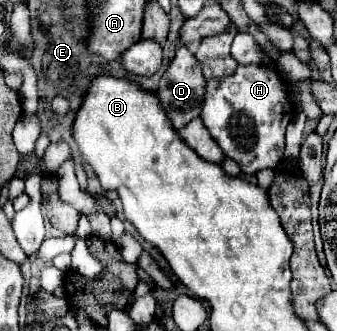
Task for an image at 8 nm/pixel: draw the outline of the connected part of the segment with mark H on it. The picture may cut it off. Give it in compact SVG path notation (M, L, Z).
M239 66L233 76L227 76L223 80L207 80L207 92L203 100L203 110L201 110L201 120L215 138L215 142L221 146L221 150L239 162L241 170L247 174L255 174L257 170L263 168L273 168L277 162L283 158L285 150L285 128L295 116L295 104L287 98L285 84L279 78L275 68L267 66Z

